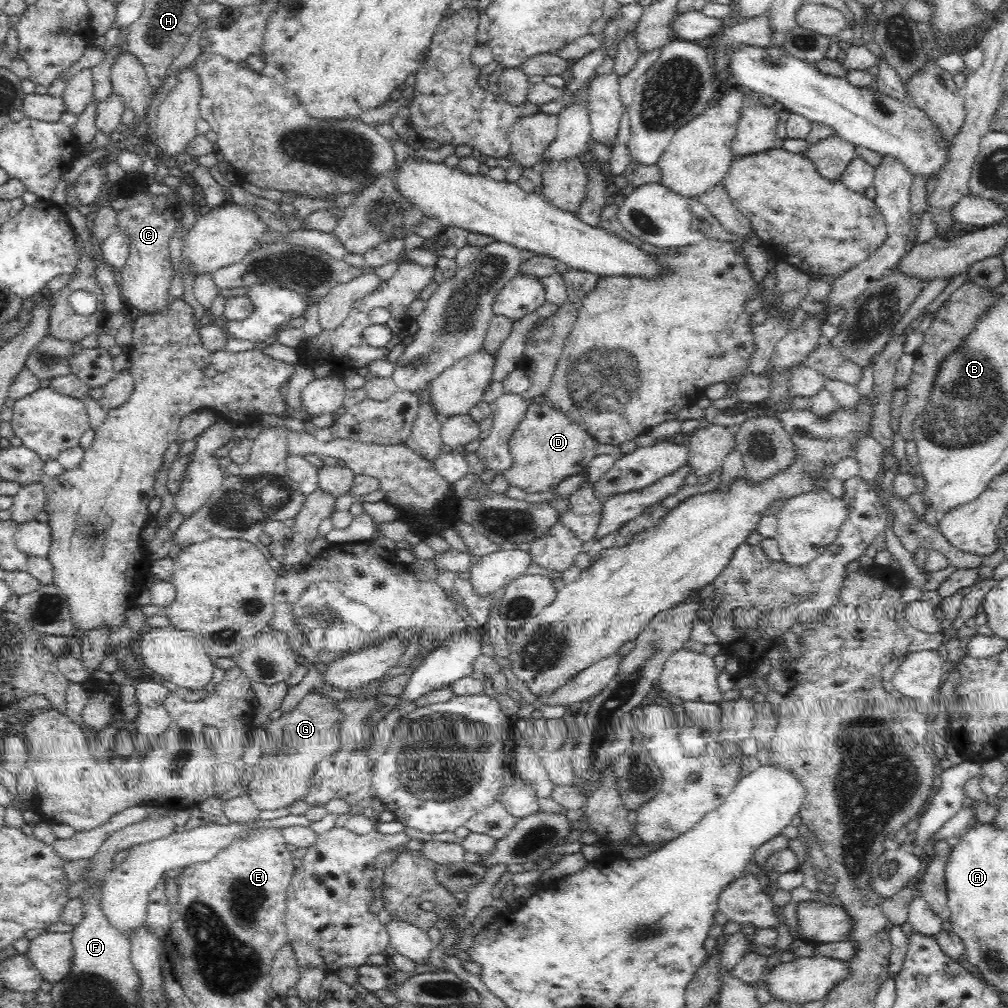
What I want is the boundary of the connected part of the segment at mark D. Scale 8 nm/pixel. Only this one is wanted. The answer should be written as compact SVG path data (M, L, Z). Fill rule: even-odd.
M529 403L523 417L509 436L513 462L502 475L509 486L518 486L528 494L548 491L563 478L579 474L595 456L608 454L615 460L622 456L618 446L596 443L584 426L554 405Z

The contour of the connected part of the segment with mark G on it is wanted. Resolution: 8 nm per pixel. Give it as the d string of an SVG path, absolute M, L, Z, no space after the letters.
M318 694L307 695L291 712L284 712L279 720L269 726L269 744L265 747L266 760L257 766L257 776L250 782L249 792L259 811L272 810L290 806L292 802L302 799L307 793L308 783L312 778L312 772L320 760L324 760L330 754L336 754L339 745L339 712L334 711L336 701L323 698Z

